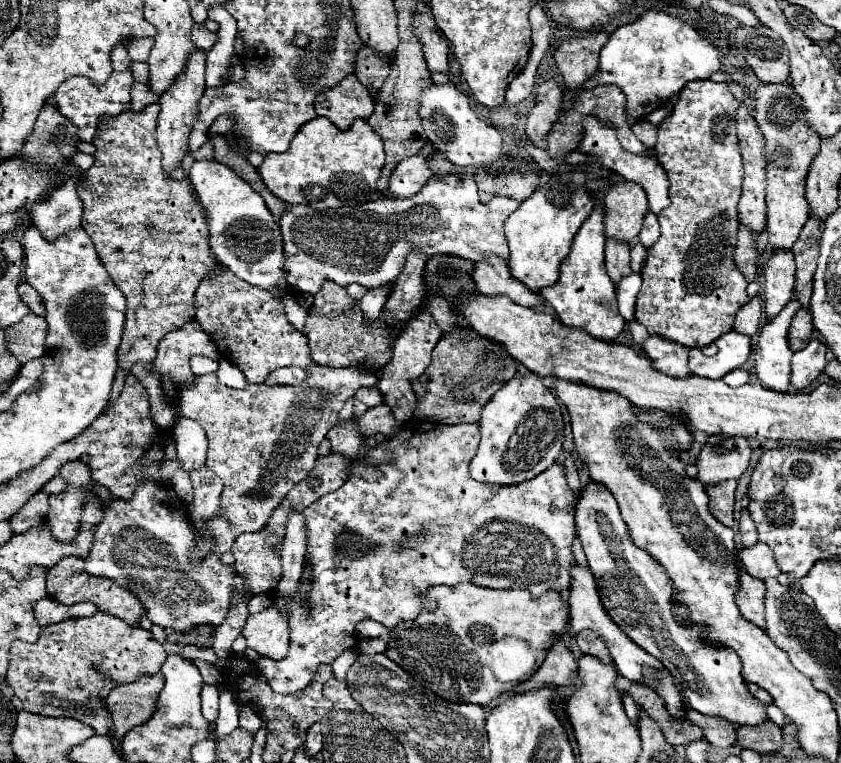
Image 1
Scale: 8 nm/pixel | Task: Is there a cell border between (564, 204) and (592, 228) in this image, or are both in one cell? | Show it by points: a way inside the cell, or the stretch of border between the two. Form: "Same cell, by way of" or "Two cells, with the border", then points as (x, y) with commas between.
Two cells, with the border (541, 289), (550, 287), (559, 280), (561, 263), (569, 256), (577, 231), (591, 216), (594, 200)

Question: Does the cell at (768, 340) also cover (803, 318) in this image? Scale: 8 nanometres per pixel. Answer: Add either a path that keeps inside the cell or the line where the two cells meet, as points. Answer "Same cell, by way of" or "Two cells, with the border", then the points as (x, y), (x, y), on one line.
Two cells, with the border (793, 352), (791, 351), (787, 335), (791, 324), (791, 319), (793, 319), (793, 317), (797, 314), (797, 311), (800, 308)

